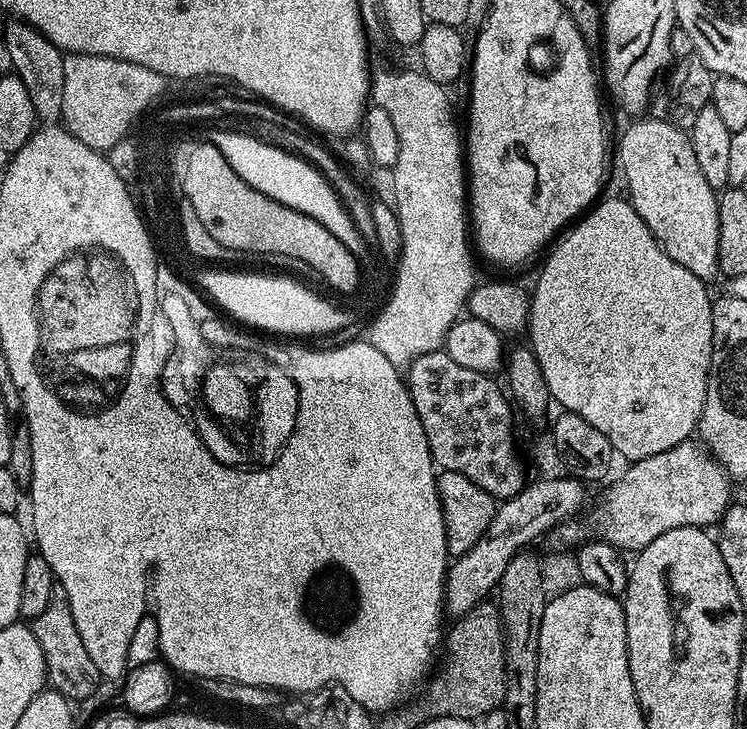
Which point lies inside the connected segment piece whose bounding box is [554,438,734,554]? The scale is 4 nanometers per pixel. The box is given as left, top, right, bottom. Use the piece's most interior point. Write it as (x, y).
(685, 486)

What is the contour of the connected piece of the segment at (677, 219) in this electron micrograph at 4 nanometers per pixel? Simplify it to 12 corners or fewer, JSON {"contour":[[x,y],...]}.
{"contour":[[636,118],[626,196],[698,279],[718,266],[718,192],[689,133]]}

